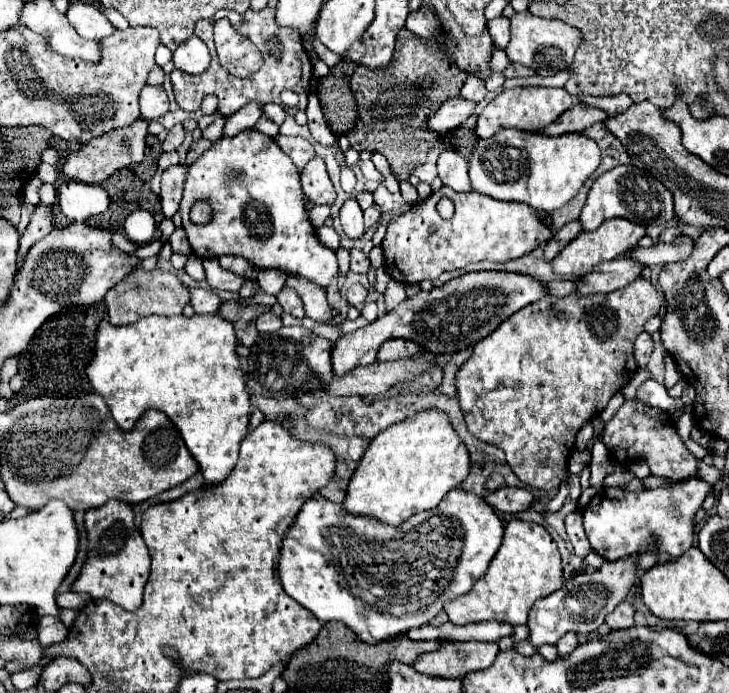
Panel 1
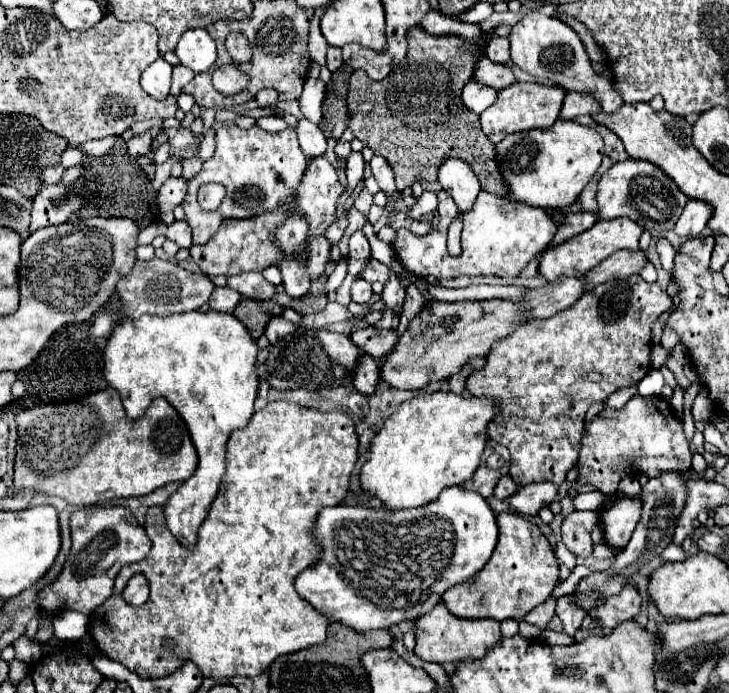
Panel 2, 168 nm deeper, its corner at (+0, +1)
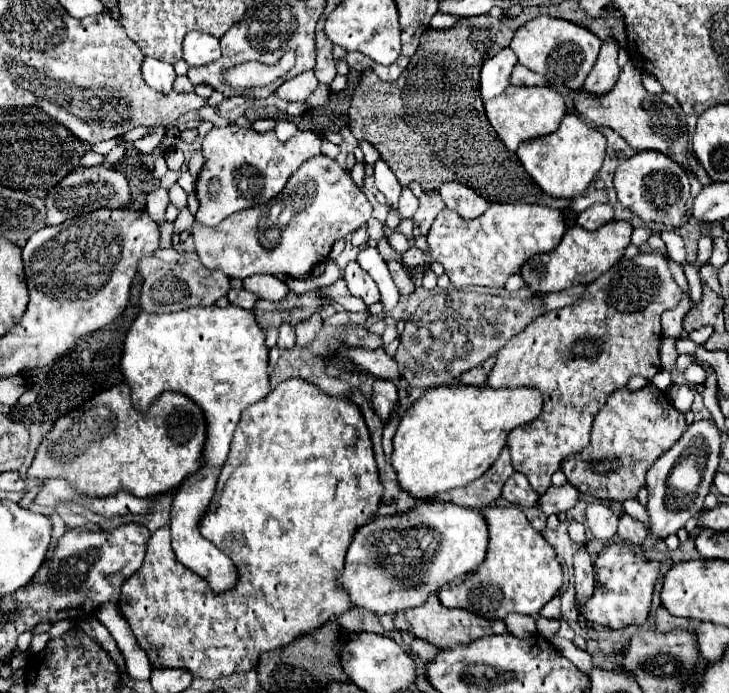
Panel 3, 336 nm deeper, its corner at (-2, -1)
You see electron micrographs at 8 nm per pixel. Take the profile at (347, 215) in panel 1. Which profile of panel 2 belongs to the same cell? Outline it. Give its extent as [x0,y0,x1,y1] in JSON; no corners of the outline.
[348,231,370,275]

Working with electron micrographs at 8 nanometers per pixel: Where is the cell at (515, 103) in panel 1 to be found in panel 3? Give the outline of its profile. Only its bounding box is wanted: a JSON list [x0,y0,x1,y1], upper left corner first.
[484,85,566,151]

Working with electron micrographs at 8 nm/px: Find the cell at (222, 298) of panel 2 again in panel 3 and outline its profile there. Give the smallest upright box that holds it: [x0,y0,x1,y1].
[228,289,260,309]

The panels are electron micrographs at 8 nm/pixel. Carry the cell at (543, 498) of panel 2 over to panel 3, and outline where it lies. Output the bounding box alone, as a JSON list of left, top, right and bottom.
[540,483,580,515]

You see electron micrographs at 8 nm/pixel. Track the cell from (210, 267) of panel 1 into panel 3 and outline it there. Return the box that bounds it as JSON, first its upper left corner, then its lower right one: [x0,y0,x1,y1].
[244,275,288,301]

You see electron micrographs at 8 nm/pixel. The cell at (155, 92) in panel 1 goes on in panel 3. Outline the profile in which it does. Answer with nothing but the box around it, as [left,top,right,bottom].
[142,57,176,93]

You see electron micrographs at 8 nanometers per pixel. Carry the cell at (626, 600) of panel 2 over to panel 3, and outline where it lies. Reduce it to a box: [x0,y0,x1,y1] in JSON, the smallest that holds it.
[580,543,660,629]

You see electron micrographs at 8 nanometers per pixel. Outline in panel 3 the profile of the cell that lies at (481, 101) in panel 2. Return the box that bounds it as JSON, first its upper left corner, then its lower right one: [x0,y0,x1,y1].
[480,47,518,101]

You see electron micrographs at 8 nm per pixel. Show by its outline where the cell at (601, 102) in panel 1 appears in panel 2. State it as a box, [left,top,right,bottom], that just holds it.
[510,11,624,113]

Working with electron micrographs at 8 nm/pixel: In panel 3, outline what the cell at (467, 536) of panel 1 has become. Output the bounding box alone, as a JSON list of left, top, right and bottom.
[340,503,488,615]

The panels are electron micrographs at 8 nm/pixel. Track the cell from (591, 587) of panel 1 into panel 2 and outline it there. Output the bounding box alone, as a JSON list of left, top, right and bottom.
[570,473,686,615]

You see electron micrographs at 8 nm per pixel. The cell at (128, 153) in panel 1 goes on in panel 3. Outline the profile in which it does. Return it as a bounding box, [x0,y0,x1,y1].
[134,127,164,153]

